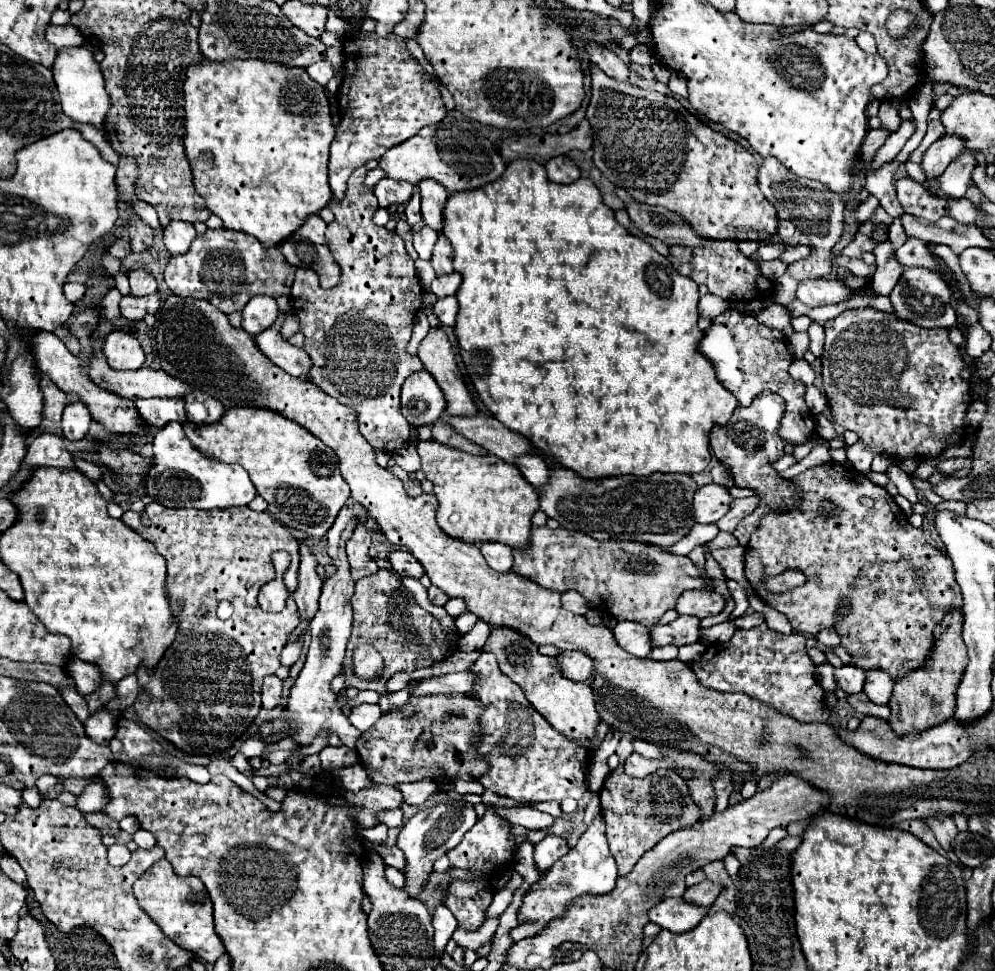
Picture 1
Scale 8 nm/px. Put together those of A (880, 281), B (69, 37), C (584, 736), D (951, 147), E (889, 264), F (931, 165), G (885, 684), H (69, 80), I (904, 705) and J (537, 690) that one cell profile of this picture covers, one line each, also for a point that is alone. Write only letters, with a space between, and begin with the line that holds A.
A E
B
C J
D F
G
H
I

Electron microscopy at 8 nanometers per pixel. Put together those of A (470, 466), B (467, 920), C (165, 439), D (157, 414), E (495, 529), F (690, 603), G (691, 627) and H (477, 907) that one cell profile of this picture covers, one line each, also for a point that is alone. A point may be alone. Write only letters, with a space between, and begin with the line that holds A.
A E
B H
C
D
F
G

